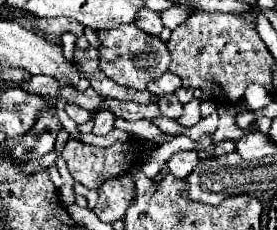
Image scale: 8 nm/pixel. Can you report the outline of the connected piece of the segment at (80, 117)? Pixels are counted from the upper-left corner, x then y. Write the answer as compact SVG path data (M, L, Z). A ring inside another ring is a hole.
M65 105L65 111L67 111L67 115L69 115L77 125L83 125L83 123L89 121L89 111L85 111L85 109L77 107L77 105Z

